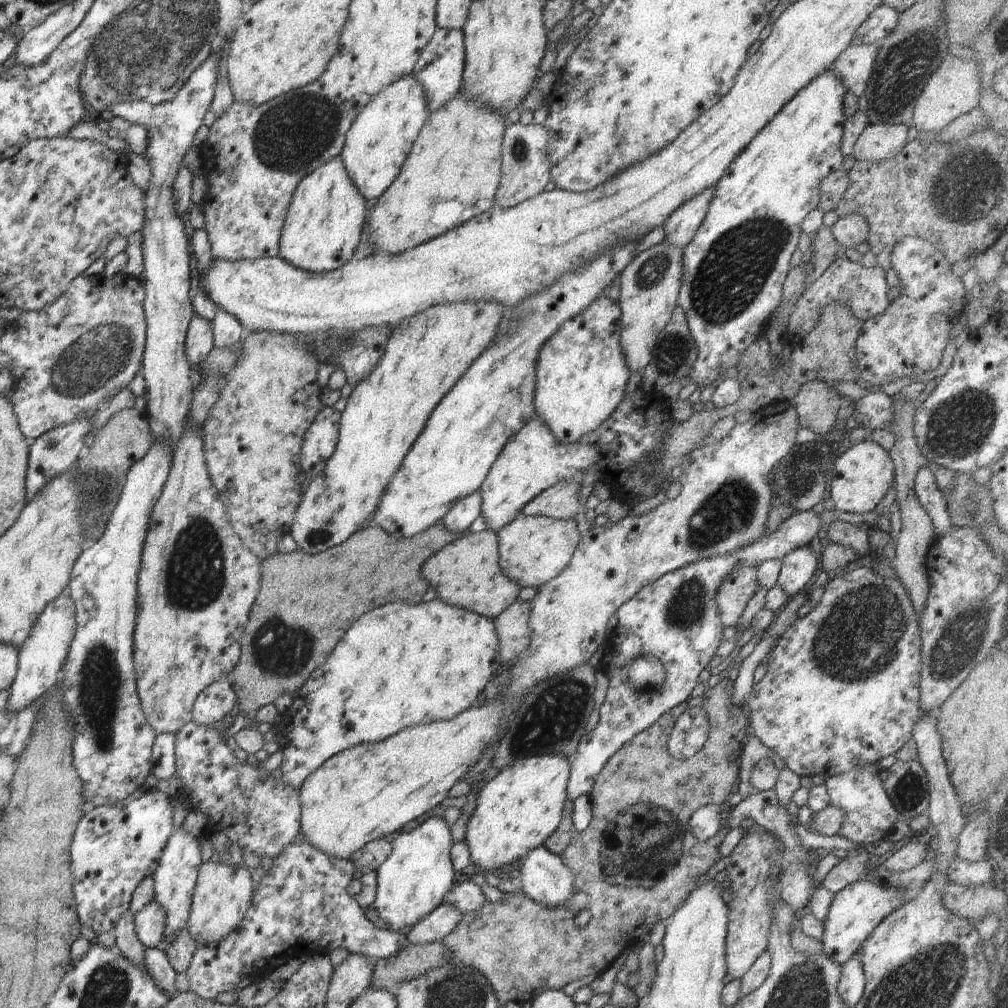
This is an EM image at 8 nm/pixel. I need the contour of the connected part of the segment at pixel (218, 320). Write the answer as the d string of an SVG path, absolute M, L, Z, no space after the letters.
M219 308L216 316L210 321L213 342L216 348L228 348L232 344L244 341L250 332L236 320L236 316L228 314L224 308Z

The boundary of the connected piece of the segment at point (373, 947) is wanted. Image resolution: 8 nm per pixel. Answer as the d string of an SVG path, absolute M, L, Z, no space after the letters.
M300 832L290 846L284 848L282 854L272 858L272 866L266 876L254 888L252 903L237 928L226 938L218 942L198 942L196 951L186 970L189 978L190 992L204 1000L216 1000L222 992L234 991L236 986L247 977L262 979L269 975L290 958L307 958L344 948L351 954L364 954L372 960L390 958L410 946L410 942L402 933L395 933L383 928L375 920L369 920L354 898L346 892L348 884L353 880L355 872L350 859L341 860L320 852L312 846Z

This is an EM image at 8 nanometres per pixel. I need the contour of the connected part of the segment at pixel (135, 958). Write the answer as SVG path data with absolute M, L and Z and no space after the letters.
M132 906L120 916L117 921L116 931L116 945L122 952L124 956L134 962L136 966L144 968L144 946L138 940L135 928L135 914L132 910Z

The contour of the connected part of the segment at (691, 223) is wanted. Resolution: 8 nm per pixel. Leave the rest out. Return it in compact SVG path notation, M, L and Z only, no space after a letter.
M714 187L706 188L704 192L696 194L694 198L686 200L680 208L676 208L664 222L664 241L676 248L685 248L692 240L696 230L706 218L709 204L714 198Z

